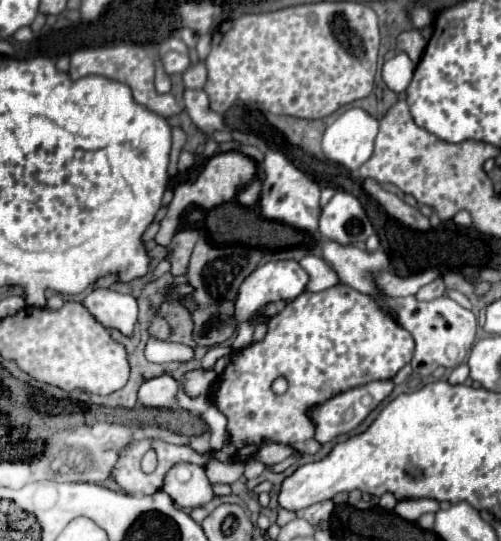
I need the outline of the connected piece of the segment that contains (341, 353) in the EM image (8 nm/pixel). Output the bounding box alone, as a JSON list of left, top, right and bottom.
[213,285,415,461]

